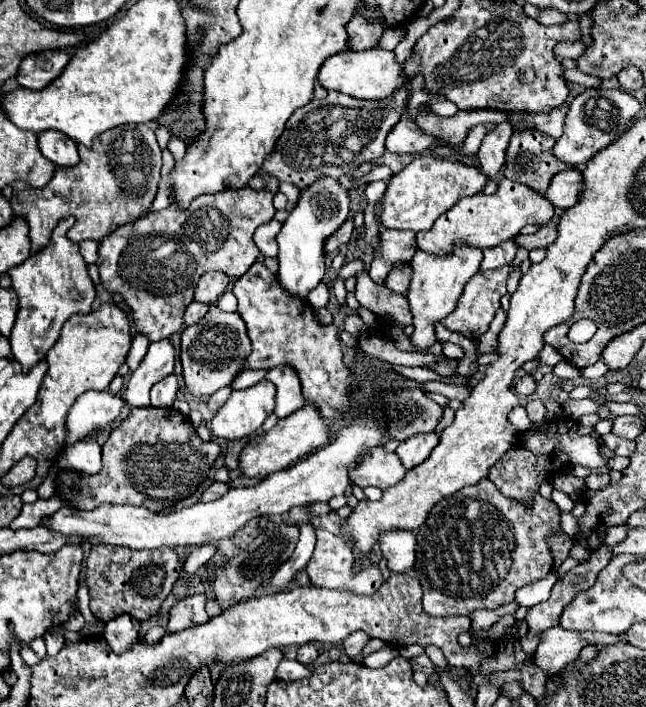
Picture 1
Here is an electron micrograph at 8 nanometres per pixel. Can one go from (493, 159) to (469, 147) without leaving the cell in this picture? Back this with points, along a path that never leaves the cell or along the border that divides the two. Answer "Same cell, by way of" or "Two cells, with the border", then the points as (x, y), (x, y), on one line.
Two cells, with the border (476, 156), (477, 151), (481, 146), (482, 140), (484, 139), (484, 136), (488, 133), (490, 127)

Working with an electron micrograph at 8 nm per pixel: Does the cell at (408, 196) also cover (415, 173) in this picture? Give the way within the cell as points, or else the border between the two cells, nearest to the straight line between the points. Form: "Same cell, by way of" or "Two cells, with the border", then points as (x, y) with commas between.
Same cell, by way of (410, 183)

